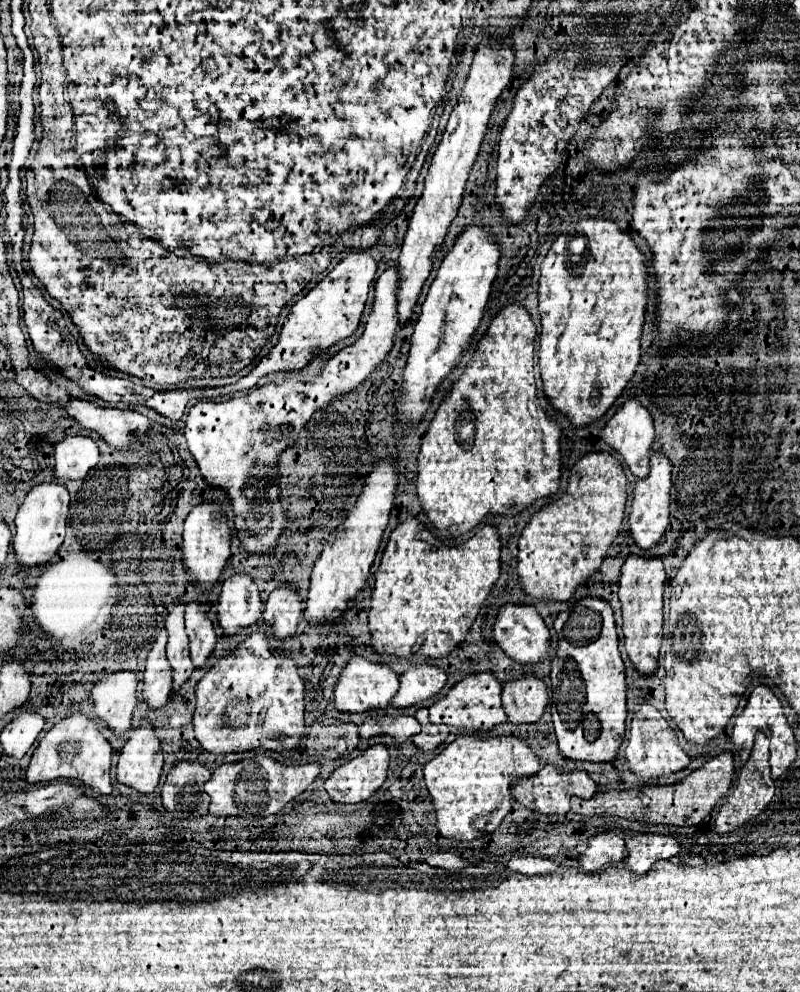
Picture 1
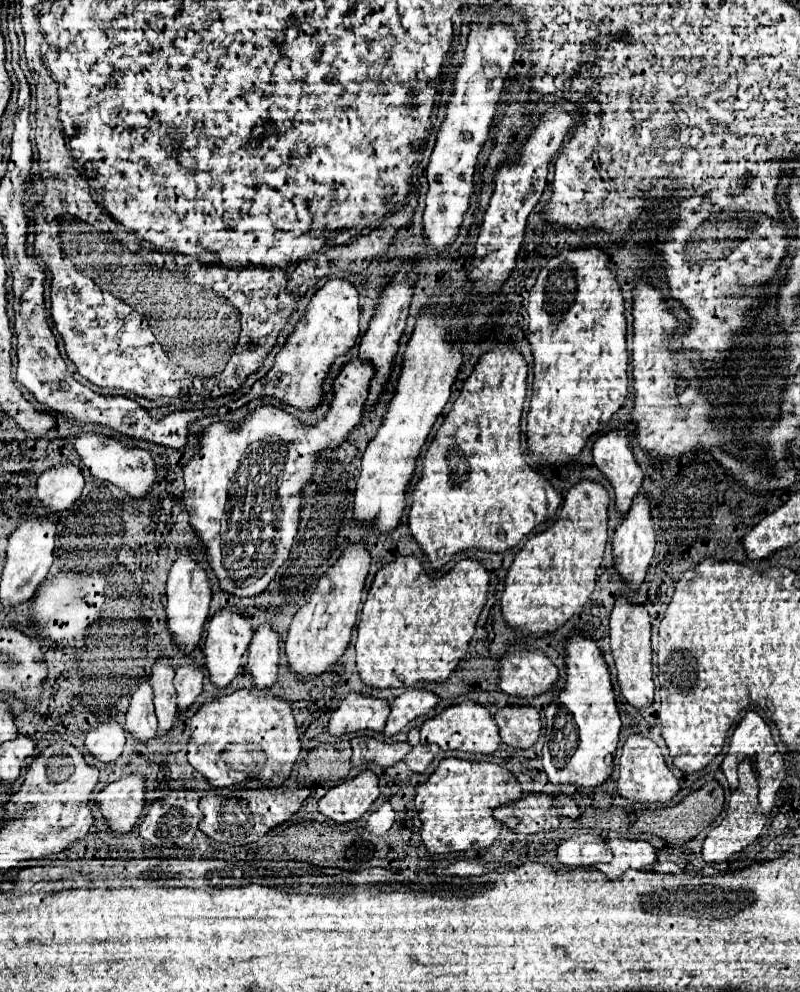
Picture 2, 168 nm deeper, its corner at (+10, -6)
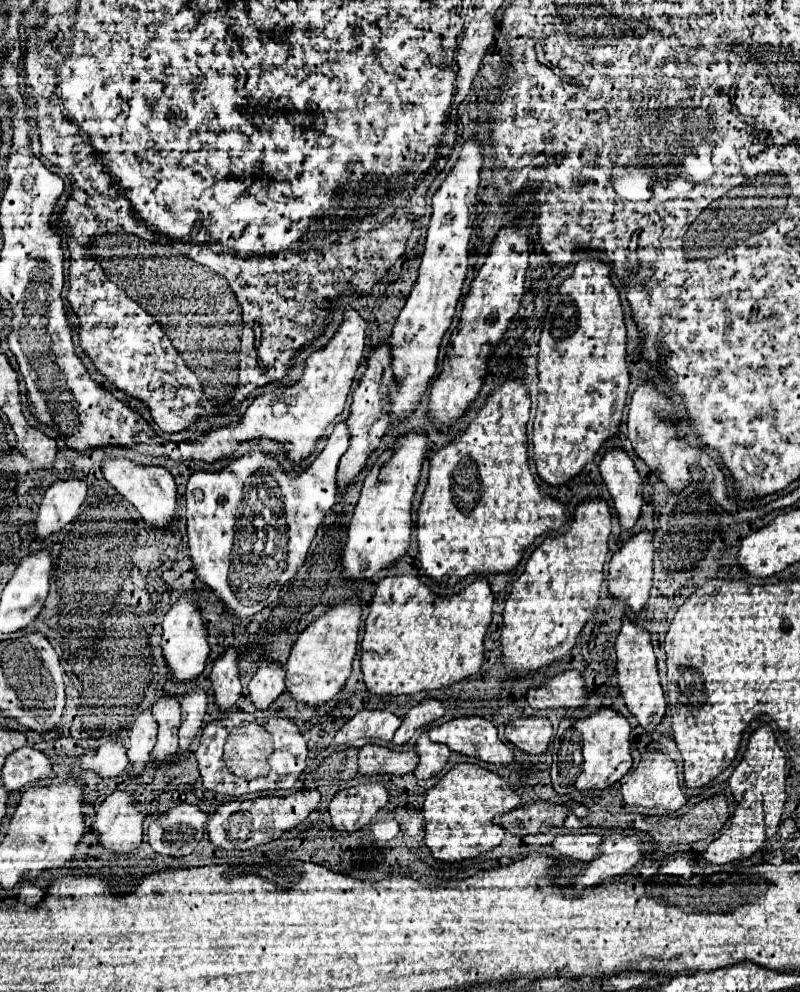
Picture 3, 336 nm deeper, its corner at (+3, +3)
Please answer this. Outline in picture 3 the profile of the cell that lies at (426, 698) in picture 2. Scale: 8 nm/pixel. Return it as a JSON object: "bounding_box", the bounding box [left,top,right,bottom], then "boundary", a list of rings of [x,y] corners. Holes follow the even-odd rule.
{"bounding_box":[393,700,445,746],"boundary":[[[423,700],[415,708],[411,708],[409,714],[403,718],[403,724],[397,730],[393,742],[397,746],[407,744],[419,728],[425,728],[427,724],[439,720],[441,716],[445,716],[445,708],[443,708],[443,704],[439,700]]]}

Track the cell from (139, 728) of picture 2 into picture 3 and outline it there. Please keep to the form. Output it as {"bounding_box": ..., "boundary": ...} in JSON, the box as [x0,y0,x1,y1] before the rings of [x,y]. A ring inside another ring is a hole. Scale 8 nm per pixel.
{"bounding_box":[127,710,157,778],"boundary":[[[147,710],[147,712],[137,716],[137,720],[135,720],[135,724],[131,726],[131,732],[129,732],[127,774],[131,778],[139,778],[143,774],[143,768],[147,766],[149,754],[155,746],[155,736],[157,736],[157,726],[155,726],[151,712]]]}

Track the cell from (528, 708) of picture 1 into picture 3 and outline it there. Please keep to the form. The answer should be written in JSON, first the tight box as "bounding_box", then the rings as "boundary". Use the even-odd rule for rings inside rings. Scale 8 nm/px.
{"bounding_box":[505,718,553,754],"boundary":[[[517,718],[505,728],[505,738],[525,754],[543,754],[551,742],[553,728],[547,718]]]}

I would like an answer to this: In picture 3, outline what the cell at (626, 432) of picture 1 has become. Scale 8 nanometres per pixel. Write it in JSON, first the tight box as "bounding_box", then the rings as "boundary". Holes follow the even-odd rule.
{"bounding_box":[599,450,643,530],"boundary":[[[623,450],[605,452],[599,472],[613,498],[615,512],[623,530],[631,530],[643,506],[643,478],[633,466],[633,460]]]}

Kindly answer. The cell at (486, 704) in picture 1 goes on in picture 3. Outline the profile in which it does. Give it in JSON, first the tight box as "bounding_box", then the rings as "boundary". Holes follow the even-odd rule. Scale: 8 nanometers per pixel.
{"bounding_box":[429,718,513,766],"boundary":[[[455,718],[429,730],[429,738],[437,744],[445,744],[451,752],[475,756],[481,762],[507,766],[513,760],[513,750],[497,736],[497,728],[491,720]]]}

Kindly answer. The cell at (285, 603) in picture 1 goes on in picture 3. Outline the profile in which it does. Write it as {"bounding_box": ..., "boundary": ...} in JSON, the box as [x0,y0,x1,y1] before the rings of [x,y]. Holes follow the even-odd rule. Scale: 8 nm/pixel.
{"bounding_box":[249,662,285,710],"boundary":[[[261,662],[257,674],[249,682],[249,700],[257,710],[267,710],[283,692],[285,668],[275,662]]]}

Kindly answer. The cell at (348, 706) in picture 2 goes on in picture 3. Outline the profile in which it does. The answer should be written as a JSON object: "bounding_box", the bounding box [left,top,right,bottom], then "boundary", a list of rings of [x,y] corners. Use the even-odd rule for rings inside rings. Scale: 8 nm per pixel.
{"bounding_box":[335,710,401,746],"boundary":[[[361,710],[335,734],[335,744],[343,746],[359,738],[377,738],[377,740],[391,742],[399,724],[401,718],[393,716],[387,710]]]}

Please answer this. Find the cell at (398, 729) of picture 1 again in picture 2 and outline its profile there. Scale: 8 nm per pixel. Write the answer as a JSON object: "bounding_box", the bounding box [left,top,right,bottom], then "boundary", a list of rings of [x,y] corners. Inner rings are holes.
{"bounding_box":[352,735,412,767],"boundary":[[[358,735],[352,741],[352,763],[354,765],[362,765],[366,761],[376,761],[382,767],[390,767],[396,761],[404,759],[404,755],[408,753],[408,749],[412,749],[412,745],[408,741],[394,741],[394,743],[386,743],[386,741],[378,741],[372,737],[364,737]]]}

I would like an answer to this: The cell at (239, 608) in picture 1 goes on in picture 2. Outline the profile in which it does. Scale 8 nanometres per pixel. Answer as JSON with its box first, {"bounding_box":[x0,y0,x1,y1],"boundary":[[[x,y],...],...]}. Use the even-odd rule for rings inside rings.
{"bounding_box":[204,609,252,687],"boundary":[[[218,609],[216,615],[210,617],[208,629],[206,629],[206,643],[204,643],[204,655],[206,655],[206,667],[208,673],[218,687],[226,687],[234,675],[242,667],[242,655],[248,649],[250,637],[252,637],[252,621],[248,615],[234,613],[230,609]]]}

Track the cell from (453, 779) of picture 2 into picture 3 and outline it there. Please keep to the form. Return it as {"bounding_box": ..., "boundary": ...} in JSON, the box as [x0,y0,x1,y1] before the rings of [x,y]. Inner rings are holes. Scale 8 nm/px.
{"bounding_box":[425,764,521,862],"boundary":[[[457,764],[425,796],[425,844],[439,862],[477,858],[503,842],[505,832],[493,824],[493,818],[515,810],[519,802],[521,798],[497,774],[481,768],[479,764]]]}

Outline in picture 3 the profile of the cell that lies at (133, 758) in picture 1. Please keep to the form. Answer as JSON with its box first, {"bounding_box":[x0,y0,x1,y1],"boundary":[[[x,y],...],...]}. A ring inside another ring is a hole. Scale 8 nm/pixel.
{"bounding_box":[93,790,145,854],"boundary":[[[115,790],[99,806],[93,828],[99,834],[99,844],[113,854],[131,854],[143,840],[145,806],[121,790]]]}

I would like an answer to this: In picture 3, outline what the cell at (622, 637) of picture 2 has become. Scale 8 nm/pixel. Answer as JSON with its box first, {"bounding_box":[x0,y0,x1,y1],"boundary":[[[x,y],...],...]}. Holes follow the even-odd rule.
{"bounding_box":[615,618,667,734],"boundary":[[[625,618],[621,632],[617,636],[615,652],[617,652],[617,684],[623,694],[623,702],[629,708],[629,712],[637,718],[637,722],[643,726],[643,730],[647,734],[653,734],[665,716],[667,704],[665,704],[665,696],[663,696],[663,690],[659,684],[657,662],[655,662],[649,632],[645,632],[639,624],[629,622]]]}

